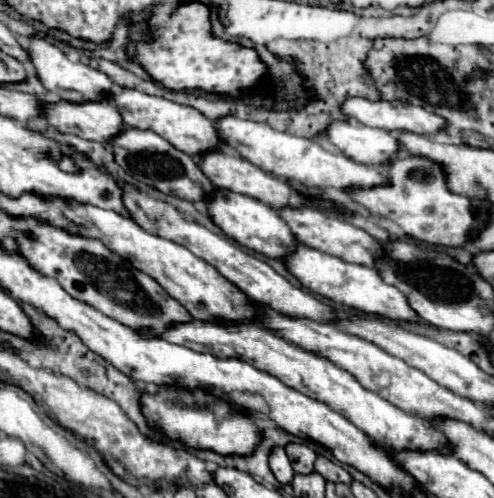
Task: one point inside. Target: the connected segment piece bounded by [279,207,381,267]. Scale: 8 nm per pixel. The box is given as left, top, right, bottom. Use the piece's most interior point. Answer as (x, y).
(330, 234)

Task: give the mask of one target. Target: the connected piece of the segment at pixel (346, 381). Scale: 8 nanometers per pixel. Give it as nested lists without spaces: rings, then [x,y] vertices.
[[[189,321],[189,323],[177,323],[175,331],[167,331],[161,335],[165,341],[183,345],[187,349],[199,351],[199,353],[211,353],[219,359],[241,359],[249,365],[267,371],[275,375],[279,381],[283,381],[287,387],[293,387],[295,391],[317,399],[321,403],[327,403],[331,409],[347,417],[351,423],[355,423],[361,431],[365,431],[375,443],[387,445],[395,451],[437,451],[441,455],[451,455],[451,443],[439,431],[437,427],[429,425],[427,421],[409,415],[401,411],[399,407],[391,405],[377,393],[365,389],[351,373],[337,367],[333,361],[327,361],[325,357],[319,357],[315,353],[309,353],[297,345],[291,345],[283,341],[279,335],[273,335],[269,329],[253,323],[207,323],[207,321]]]

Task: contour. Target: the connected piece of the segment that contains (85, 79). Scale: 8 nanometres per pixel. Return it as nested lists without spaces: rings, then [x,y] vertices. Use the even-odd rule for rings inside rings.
[[[29,39],[29,57],[31,63],[35,65],[41,83],[45,85],[45,89],[63,101],[101,101],[107,99],[107,93],[113,93],[115,83],[105,75],[99,73],[97,69],[91,69],[89,65],[83,63],[71,63],[61,49],[57,49],[55,45],[47,43],[45,39]]]

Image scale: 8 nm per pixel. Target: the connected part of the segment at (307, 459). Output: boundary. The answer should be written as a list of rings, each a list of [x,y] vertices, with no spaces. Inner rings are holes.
[[[289,443],[289,445],[285,445],[285,451],[287,451],[287,457],[289,457],[295,473],[303,473],[303,475],[313,473],[313,463],[317,457],[313,449],[309,449],[303,443]]]

